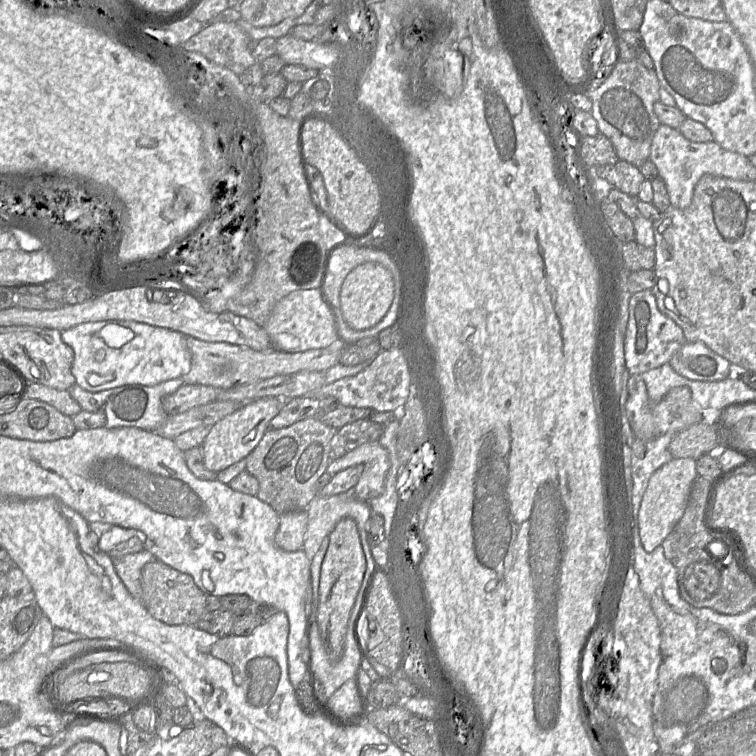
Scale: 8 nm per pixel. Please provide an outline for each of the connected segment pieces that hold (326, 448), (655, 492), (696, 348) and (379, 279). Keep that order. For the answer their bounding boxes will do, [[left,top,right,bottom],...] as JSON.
[[245,417,337,514],[638,458,698,552],[669,342,738,381],[340,262,394,330]]

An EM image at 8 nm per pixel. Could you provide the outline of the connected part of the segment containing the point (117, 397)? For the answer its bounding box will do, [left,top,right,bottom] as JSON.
[68,378,183,432]

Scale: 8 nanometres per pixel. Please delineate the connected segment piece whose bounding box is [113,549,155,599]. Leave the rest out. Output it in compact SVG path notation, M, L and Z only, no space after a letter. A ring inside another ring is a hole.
M148 550L126 554L113 559L115 570L132 596L142 599L141 571L155 556Z

